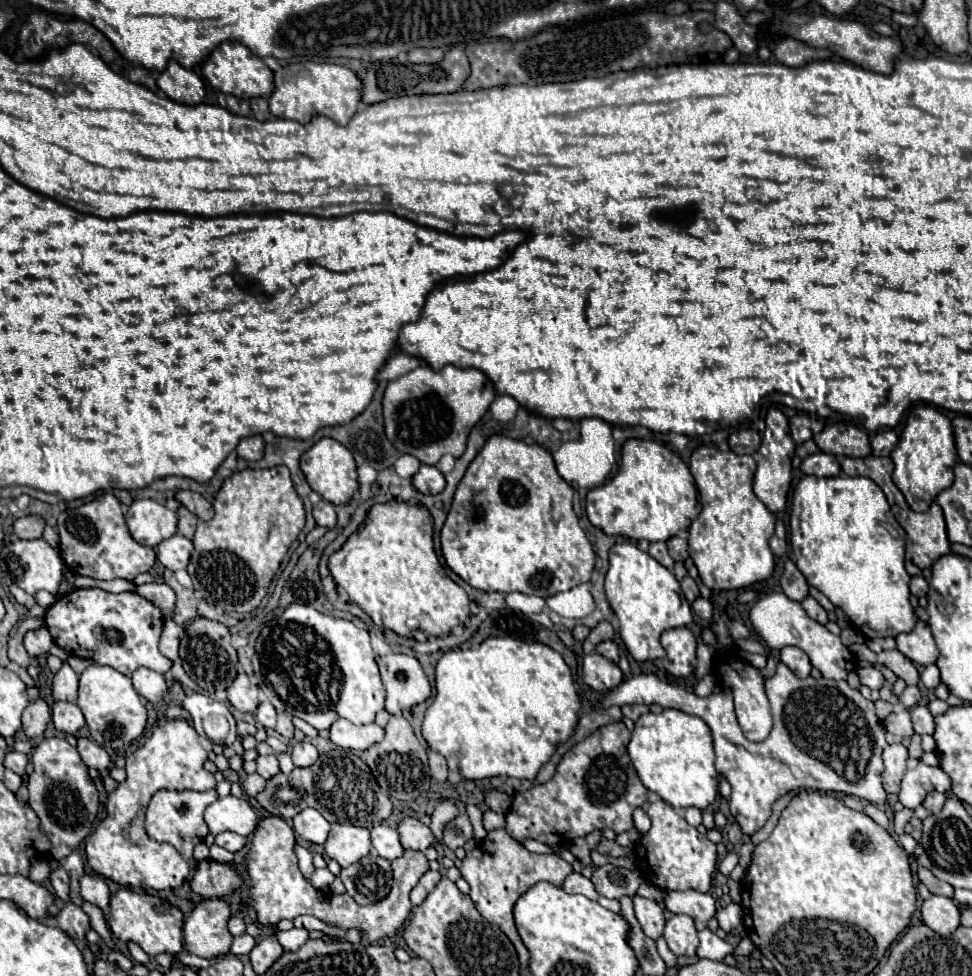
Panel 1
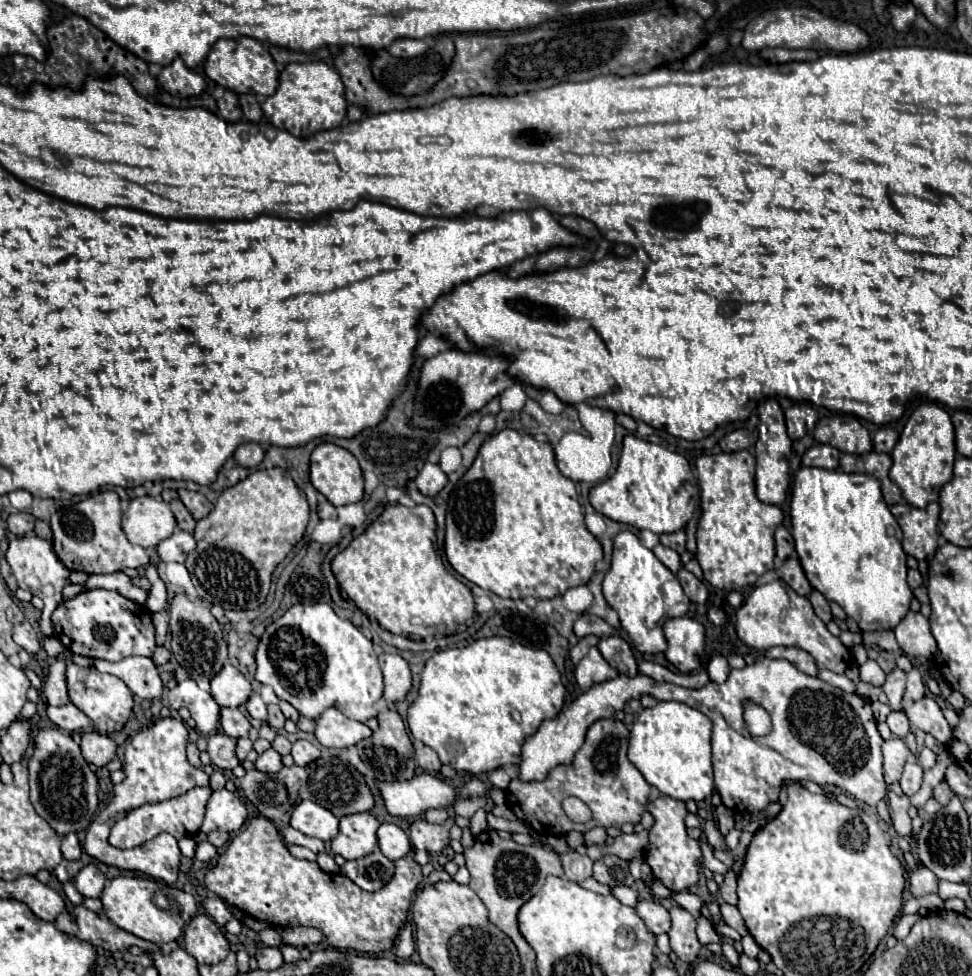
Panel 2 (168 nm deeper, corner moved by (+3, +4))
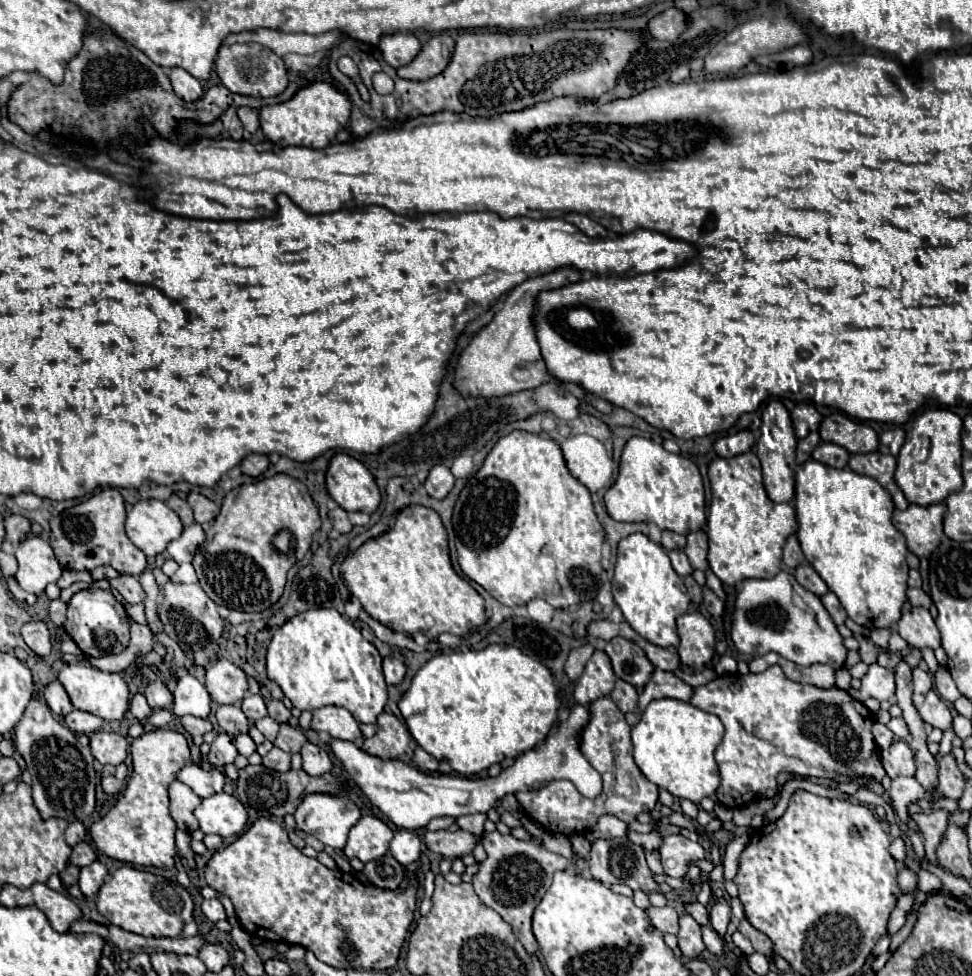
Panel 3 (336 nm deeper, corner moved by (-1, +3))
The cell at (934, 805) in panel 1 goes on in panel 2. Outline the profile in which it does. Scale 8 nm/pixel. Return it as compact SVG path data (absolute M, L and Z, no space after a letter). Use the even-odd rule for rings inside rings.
M942 780L936 788L934 788L934 798L944 806L944 804L948 804L948 800L954 796L954 792L950 790L950 786L946 784L946 780Z

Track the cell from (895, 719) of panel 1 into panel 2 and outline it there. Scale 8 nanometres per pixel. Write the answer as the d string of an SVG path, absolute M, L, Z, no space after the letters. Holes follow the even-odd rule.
M890 712L886 722L888 722L892 734L896 734L898 738L904 738L910 732L910 722L908 722L904 712Z

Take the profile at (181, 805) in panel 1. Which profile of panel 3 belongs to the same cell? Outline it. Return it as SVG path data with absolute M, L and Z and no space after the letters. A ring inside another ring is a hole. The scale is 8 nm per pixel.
M174 781L170 785L170 815L180 831L192 833L200 827L194 817L194 809L200 805L200 801L202 799L188 785L180 781Z

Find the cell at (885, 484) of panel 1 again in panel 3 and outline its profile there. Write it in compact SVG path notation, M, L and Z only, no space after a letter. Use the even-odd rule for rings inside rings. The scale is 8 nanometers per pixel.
M866 453L866 455L850 455L848 467L860 475L868 475L872 479L876 479L894 499L898 509L906 509L908 501L904 497L904 493L898 489L896 481L894 481L894 469L897 467L896 457L882 453Z

